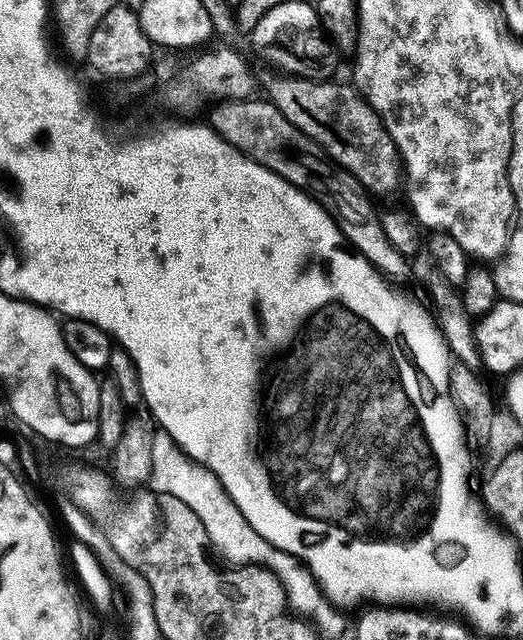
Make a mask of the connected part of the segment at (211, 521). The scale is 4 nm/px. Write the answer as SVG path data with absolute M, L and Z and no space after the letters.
M163 429L153 430L152 444L150 445L150 465L152 477L150 487L157 496L169 495L178 497L178 501L186 501L194 513L198 513L198 521L206 525L206 533L210 537L213 548L225 555L227 562L232 565L259 565L276 572L284 580L289 592L304 595L307 591L317 590L318 584L312 572L305 564L295 559L290 553L270 545L266 537L254 533L250 521L242 517L238 505L226 493L218 476L201 463L188 458L181 447L173 441L170 433Z

